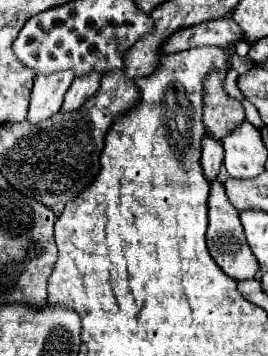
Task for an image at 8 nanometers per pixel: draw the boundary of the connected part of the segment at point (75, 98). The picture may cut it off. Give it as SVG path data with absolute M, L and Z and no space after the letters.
M91 73L89 77L73 79L69 91L65 93L65 101L63 101L61 111L79 109L99 89L99 83L101 83L101 73Z

